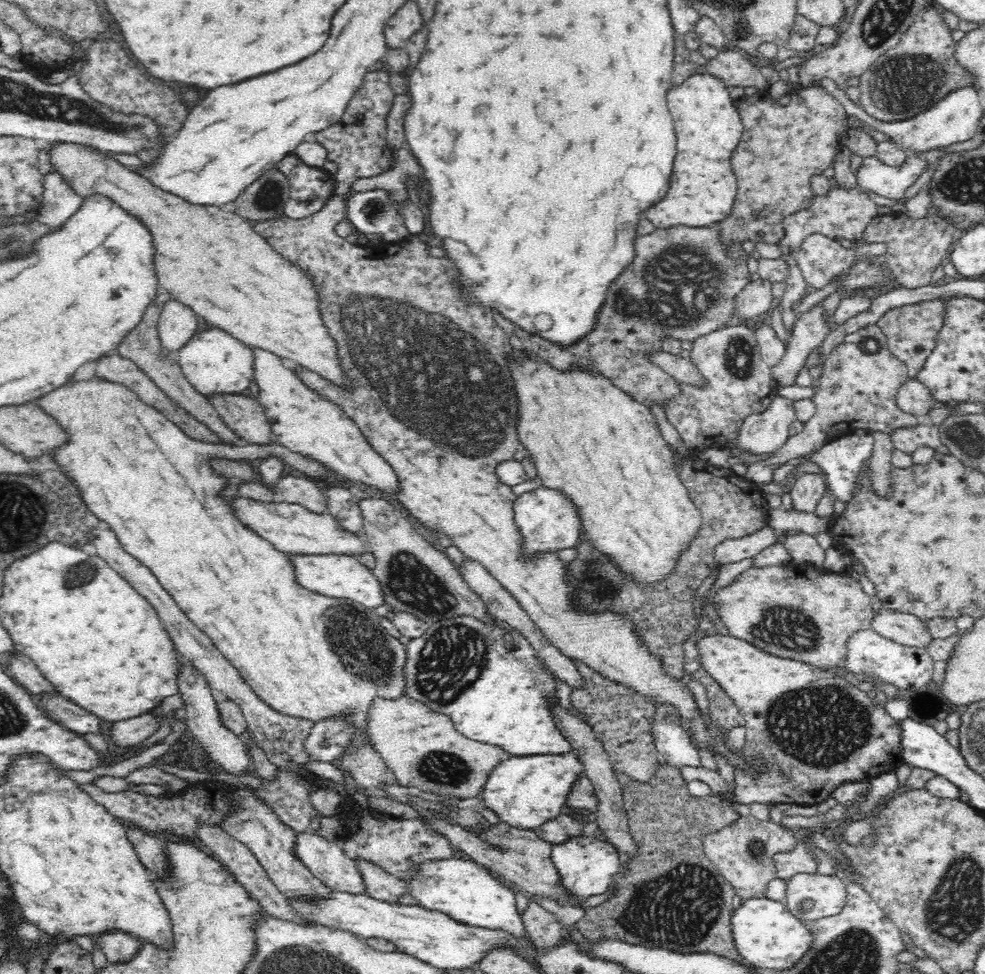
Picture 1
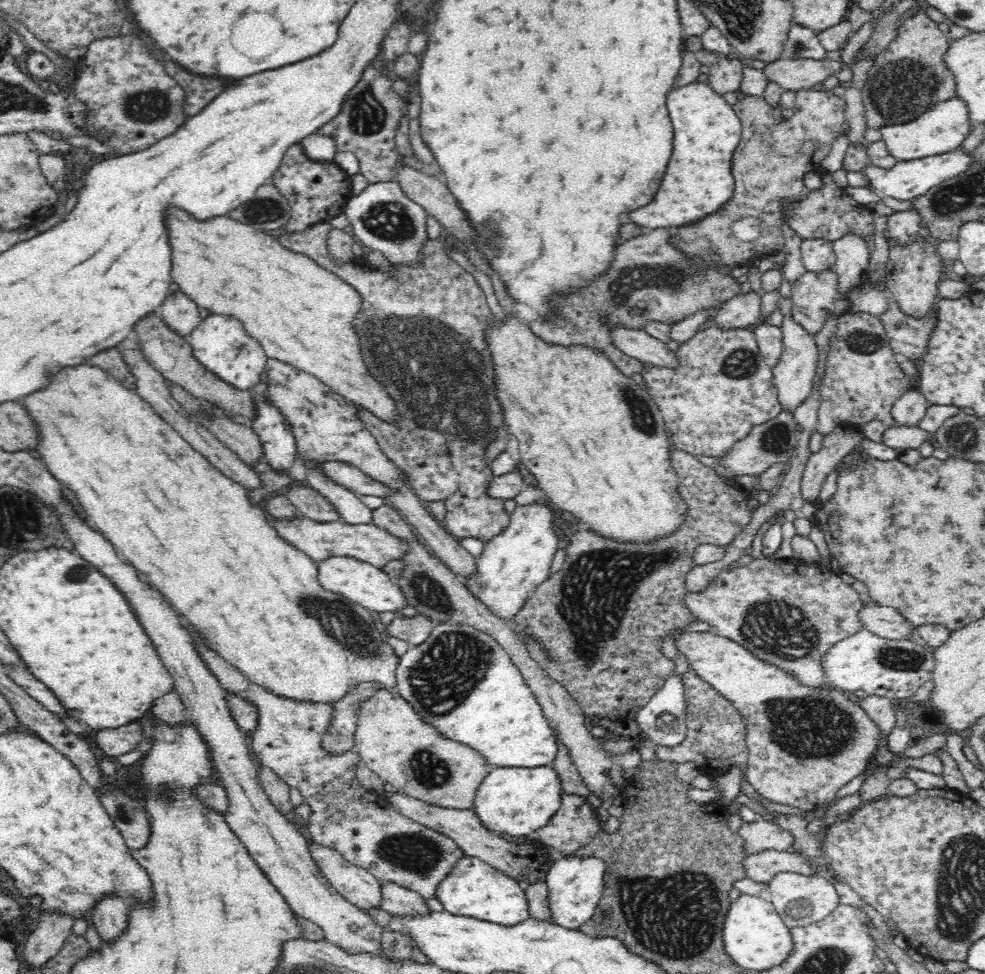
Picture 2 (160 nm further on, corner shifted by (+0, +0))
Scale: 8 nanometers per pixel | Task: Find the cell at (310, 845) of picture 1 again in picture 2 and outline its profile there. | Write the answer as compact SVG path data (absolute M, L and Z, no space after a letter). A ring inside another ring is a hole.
M309 840L307 849L319 874L323 876L346 900L359 909L380 907L380 883L371 872L360 868L330 846Z

